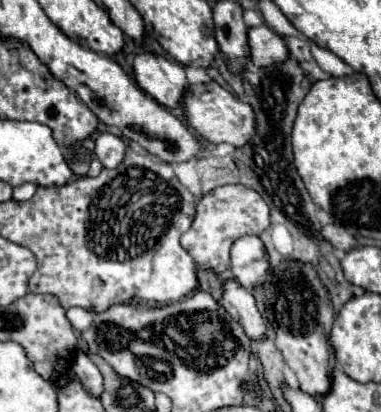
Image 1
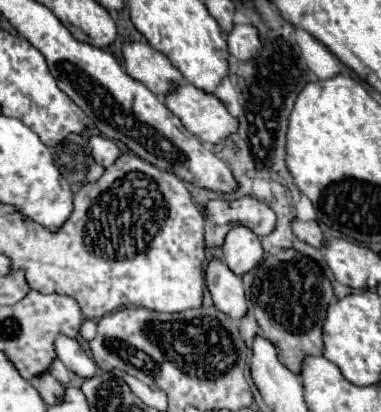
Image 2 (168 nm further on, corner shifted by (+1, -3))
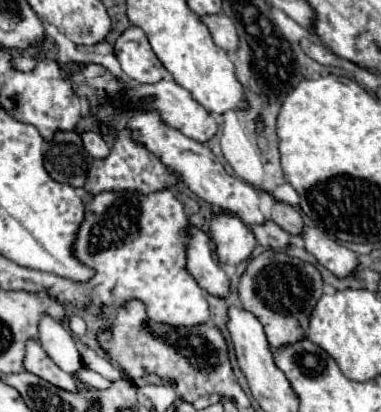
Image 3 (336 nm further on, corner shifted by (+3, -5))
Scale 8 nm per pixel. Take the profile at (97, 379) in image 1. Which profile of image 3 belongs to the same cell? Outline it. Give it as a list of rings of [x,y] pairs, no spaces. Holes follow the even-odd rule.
[[[42,317],[40,321],[40,343],[50,359],[66,373],[76,373],[82,369],[82,357],[74,345],[74,337],[66,325],[54,321],[52,317]]]

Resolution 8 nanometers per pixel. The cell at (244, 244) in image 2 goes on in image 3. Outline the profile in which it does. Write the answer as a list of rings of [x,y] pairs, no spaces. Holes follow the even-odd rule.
[[[232,215],[214,217],[210,233],[222,265],[238,265],[246,261],[256,247],[254,233],[238,217]]]

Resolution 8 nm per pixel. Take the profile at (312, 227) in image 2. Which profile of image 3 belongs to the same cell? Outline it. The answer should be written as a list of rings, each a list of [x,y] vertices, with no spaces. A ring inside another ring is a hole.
[[[274,203],[274,207],[272,207],[272,221],[278,223],[290,235],[302,235],[302,229],[304,229],[302,215],[290,205]]]

